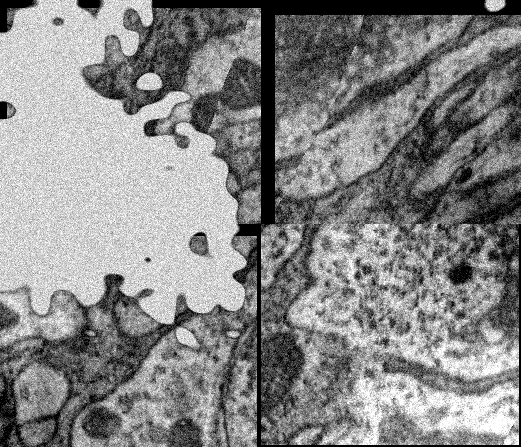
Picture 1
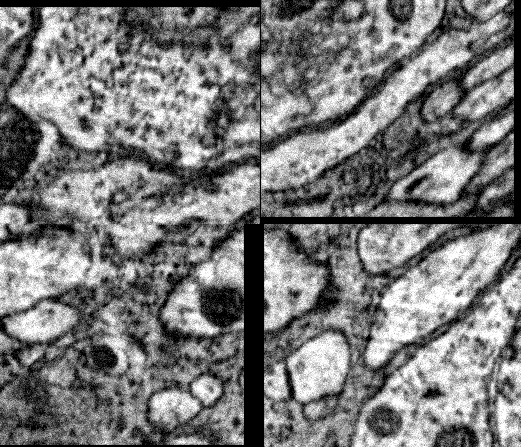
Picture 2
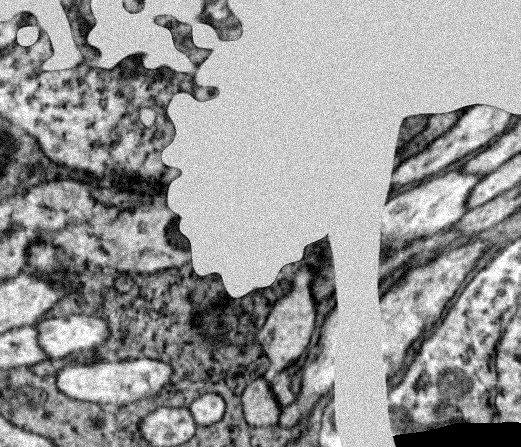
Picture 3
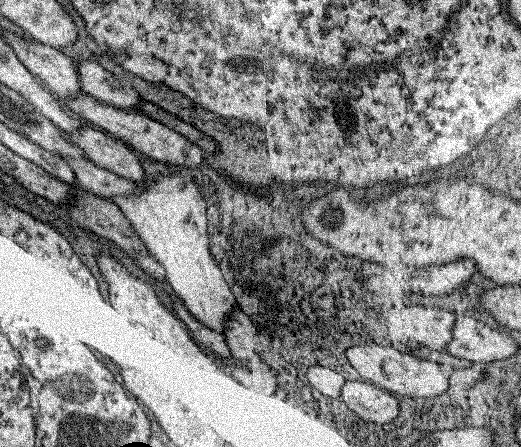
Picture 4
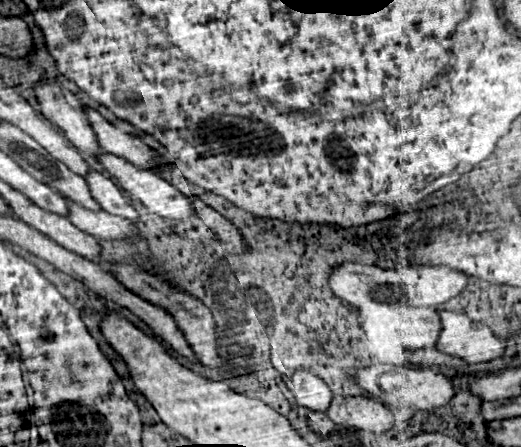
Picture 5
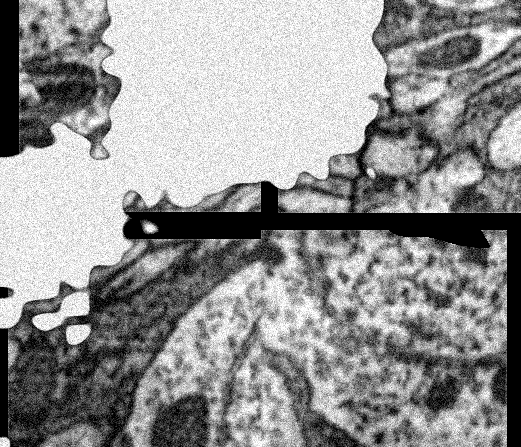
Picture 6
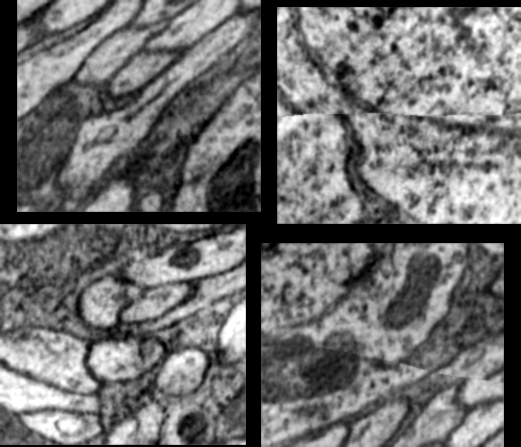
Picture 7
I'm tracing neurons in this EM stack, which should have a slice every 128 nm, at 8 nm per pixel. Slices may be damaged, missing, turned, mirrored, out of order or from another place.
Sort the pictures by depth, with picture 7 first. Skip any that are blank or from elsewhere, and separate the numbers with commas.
7, 6, 5, 4, 3, 2, 1

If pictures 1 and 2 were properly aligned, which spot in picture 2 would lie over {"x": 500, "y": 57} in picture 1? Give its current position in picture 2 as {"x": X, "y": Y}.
{"x": 483, "y": 41}

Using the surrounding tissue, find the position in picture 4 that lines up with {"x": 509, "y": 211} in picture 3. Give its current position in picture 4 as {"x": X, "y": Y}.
{"x": 47, "y": 189}

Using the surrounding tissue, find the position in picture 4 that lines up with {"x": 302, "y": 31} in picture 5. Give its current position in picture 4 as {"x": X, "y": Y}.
{"x": 315, "y": 8}

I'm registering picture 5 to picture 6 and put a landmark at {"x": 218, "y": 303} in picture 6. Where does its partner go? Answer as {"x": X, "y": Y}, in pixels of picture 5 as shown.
{"x": 31, "y": 293}

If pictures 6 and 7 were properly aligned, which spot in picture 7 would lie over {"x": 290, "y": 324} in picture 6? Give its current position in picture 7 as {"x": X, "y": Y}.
{"x": 290, "y": 80}

